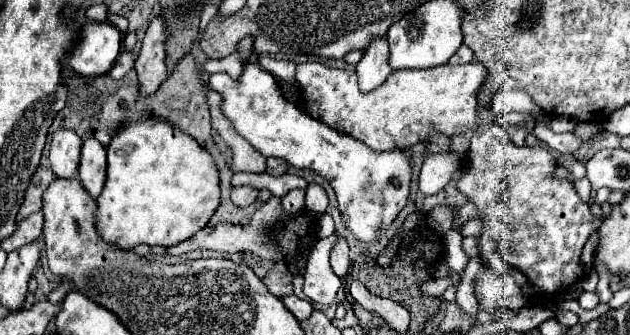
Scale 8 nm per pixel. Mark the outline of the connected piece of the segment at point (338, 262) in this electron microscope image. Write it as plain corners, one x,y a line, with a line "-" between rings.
339,235
333,251
331,251
331,267
339,277
345,277
349,271
349,245
343,235

